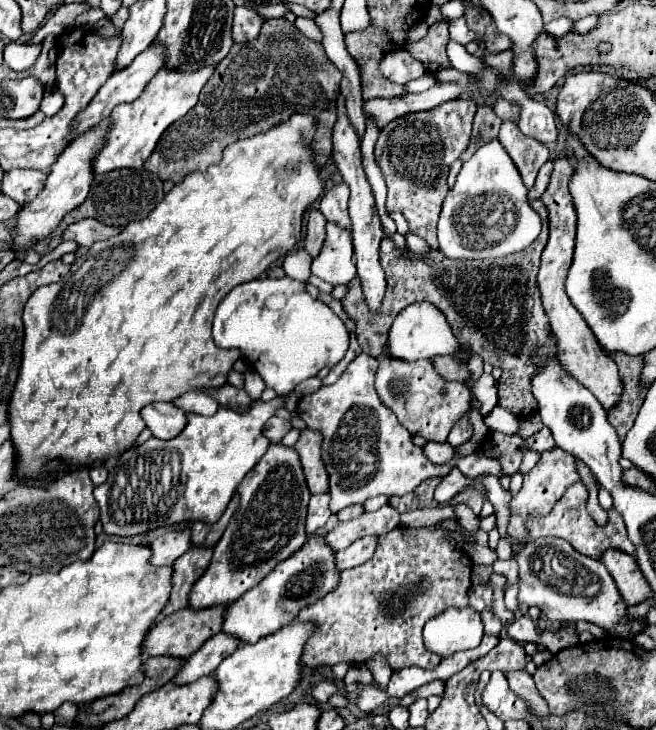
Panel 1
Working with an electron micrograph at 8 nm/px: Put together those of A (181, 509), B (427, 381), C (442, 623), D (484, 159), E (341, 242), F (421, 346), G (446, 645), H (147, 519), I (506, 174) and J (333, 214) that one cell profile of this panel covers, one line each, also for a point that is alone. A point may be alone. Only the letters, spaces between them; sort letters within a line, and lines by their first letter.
A H
B
C G
D I
E
F
J

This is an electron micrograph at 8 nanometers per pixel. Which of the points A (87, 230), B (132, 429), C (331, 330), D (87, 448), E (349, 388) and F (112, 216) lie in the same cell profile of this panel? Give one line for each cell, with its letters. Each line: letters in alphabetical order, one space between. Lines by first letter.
A
B D
C
E
F

